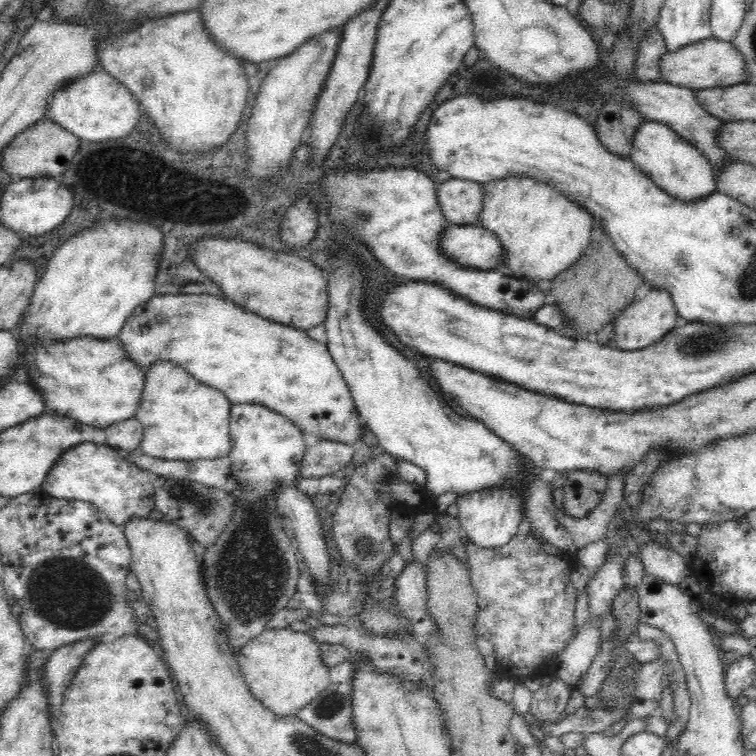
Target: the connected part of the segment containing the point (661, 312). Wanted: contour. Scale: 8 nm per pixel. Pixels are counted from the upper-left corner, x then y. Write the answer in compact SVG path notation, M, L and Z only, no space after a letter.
M650 289L642 302L632 301L614 320L614 340L609 347L617 350L641 350L655 344L676 326L678 313L670 299L670 293L664 289Z

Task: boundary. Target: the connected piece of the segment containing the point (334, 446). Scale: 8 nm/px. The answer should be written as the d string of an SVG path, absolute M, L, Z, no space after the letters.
M320 439L315 446L305 448L298 466L298 476L307 479L334 474L350 464L354 448L349 444Z

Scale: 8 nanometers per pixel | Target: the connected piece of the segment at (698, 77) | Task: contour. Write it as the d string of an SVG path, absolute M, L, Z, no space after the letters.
M714 37L699 42L692 42L662 54L658 60L660 80L676 86L689 89L712 88L714 86L730 86L744 83L744 59L740 51L730 42L724 42Z

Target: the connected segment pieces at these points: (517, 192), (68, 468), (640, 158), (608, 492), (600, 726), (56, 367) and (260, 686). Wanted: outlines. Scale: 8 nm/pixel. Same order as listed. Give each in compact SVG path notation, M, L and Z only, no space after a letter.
M508 177L490 181L482 185L482 208L476 225L496 234L504 256L499 268L504 276L528 280L533 284L544 286L576 266L580 257L588 249L595 219L576 202L566 199L554 187L530 177Z
M81 442L64 450L56 458L44 478L40 491L54 498L81 500L102 510L116 526L123 526L130 518L146 518L155 510L153 482L155 476L126 461L119 449L91 442Z
M645 120L636 128L630 157L632 164L680 201L696 201L715 191L715 172L703 152L661 122Z
M624 473L609 476L602 500L586 516L576 518L558 511L556 518L570 533L576 546L575 555L589 543L605 538L608 526L622 503L624 482Z
M582 706L574 714L563 715L557 722L548 722L548 726L541 731L552 737L560 737L568 732L578 732L584 736L594 732L607 732L610 726L628 714L630 710L608 712L606 708L591 710L587 706Z
M72 338L72 340L66 340L66 342L49 342L48 340L44 340L44 342L38 342L36 346L28 344L28 348L26 348L26 352L23 352L23 354L25 354L23 362L25 362L28 369L29 382L44 399L46 408L53 410L53 413L56 413L56 415L64 415L64 417L76 419L78 422L84 423L84 425L104 430L107 426L113 425L115 422L122 422L135 416L144 390L145 372L144 370L140 370L140 367L132 359L128 358L120 340L117 338L102 340L97 340L96 338Z
M287 626L264 629L238 650L236 659L252 695L264 708L284 718L304 710L331 684L329 668L318 655L318 646L308 633L294 632Z

